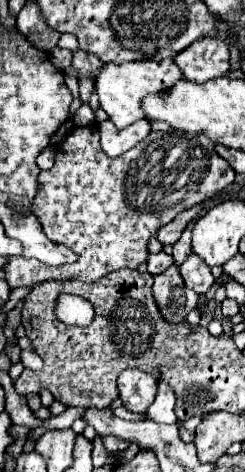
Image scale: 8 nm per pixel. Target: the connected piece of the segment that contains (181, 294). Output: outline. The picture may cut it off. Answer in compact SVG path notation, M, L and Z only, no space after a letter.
M175 264L169 266L167 272L163 272L161 276L155 276L153 296L157 300L161 314L169 322L183 322L187 314L193 308L197 308L197 300L199 300L197 292L185 288L179 266Z

